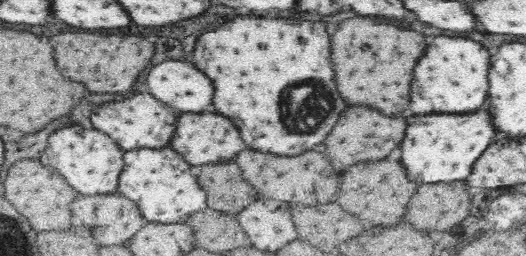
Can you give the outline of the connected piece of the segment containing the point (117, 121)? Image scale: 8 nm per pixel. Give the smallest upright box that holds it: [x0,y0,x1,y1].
[90,94,176,152]

